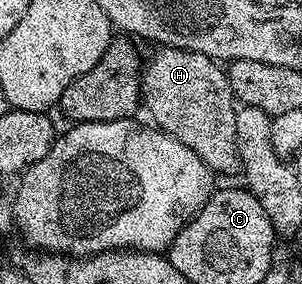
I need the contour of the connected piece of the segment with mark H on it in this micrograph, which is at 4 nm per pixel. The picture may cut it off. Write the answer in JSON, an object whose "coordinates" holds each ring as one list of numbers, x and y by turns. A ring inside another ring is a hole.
{"coordinates":[[158,46,150,57,145,57,144,67,140,72,140,104,143,109,150,111,153,127,160,132,166,132,172,138,184,142,188,150,195,152,211,172,230,176,242,167,238,156,236,142,236,101,232,94,232,86,226,77,226,68,219,61,193,52,187,48,168,48]]}

